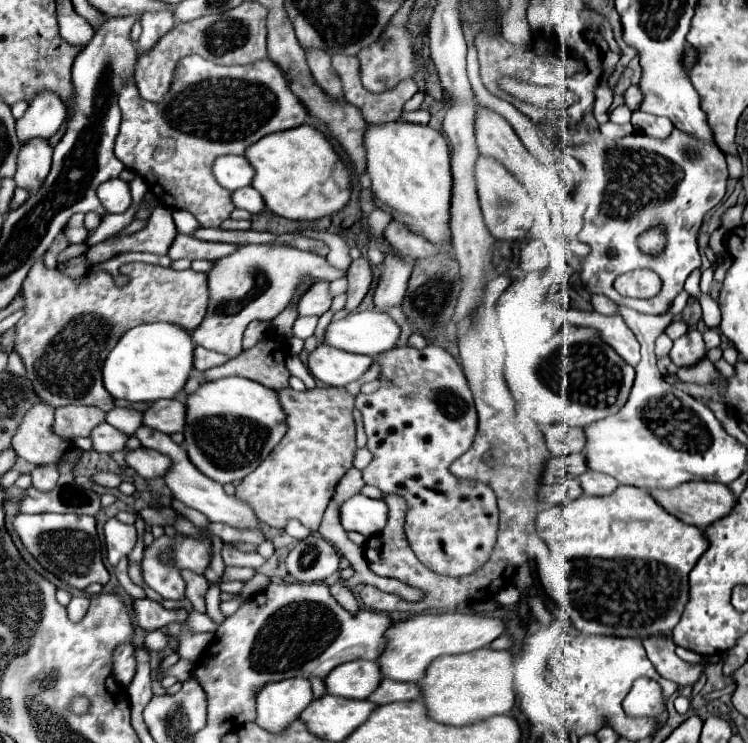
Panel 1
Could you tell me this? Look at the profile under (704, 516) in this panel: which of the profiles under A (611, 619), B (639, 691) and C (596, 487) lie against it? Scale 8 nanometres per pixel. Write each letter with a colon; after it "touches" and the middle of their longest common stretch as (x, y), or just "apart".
A: touches (674, 514)
B: apart
C: apart

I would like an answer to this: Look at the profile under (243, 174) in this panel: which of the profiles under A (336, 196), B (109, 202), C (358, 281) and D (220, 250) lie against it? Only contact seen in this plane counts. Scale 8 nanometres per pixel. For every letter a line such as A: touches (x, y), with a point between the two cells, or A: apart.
A: touches (251, 166)
B: apart
C: apart
D: apart

